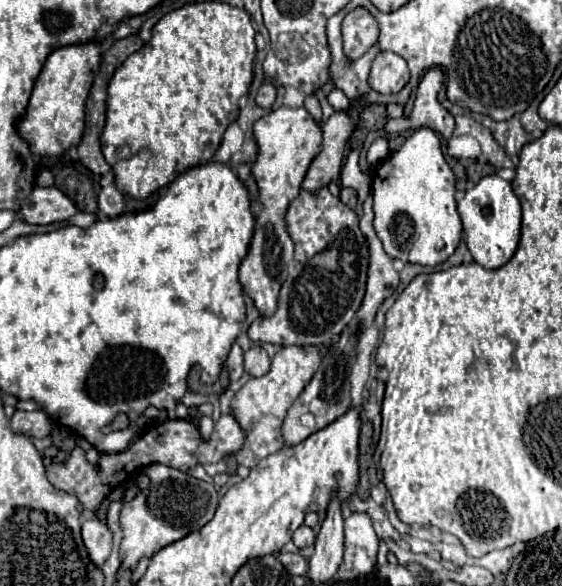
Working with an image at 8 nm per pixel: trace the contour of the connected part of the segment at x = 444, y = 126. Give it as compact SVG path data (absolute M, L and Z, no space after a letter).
M430 69L422 77L410 119L388 119L388 123L386 123L388 135L396 135L402 129L416 129L416 127L434 129L444 139L448 139L452 135L454 117L436 99L436 95L442 87L442 79L444 77L442 77L440 69Z

